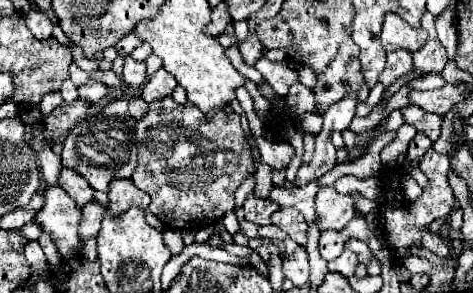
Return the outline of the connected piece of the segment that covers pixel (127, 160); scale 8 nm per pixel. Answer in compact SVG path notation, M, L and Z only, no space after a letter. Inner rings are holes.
M116 98L106 108L94 116L86 116L76 124L64 140L62 164L74 168L82 174L94 190L108 192L108 184L116 178L130 178L136 168L136 140L134 140L136 120L128 116L128 100Z

